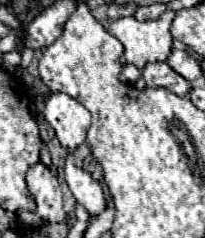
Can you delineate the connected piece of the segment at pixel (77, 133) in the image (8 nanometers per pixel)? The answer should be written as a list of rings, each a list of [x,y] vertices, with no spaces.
[[[53,92],[45,102],[45,120],[55,130],[61,146],[65,150],[73,150],[75,146],[83,144],[91,124],[91,114],[69,94]]]

